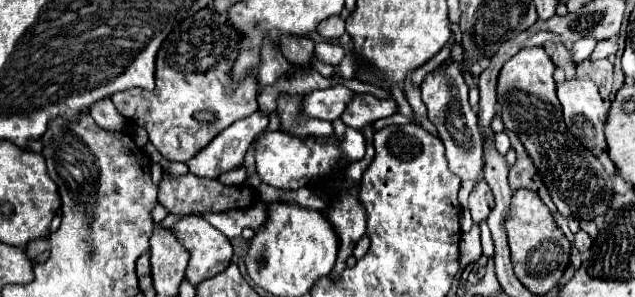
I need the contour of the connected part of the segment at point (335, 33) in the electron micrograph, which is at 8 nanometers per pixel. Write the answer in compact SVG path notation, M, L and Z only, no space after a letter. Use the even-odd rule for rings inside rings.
M329 17L317 25L317 33L327 39L341 37L345 33L345 21L341 17Z

